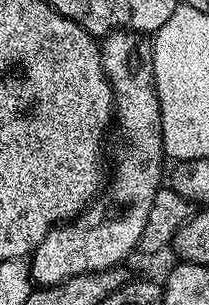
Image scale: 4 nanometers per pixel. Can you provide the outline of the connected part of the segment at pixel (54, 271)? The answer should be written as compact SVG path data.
M114 31L100 45L102 66L114 88L116 125L126 136L126 150L118 161L118 178L110 194L108 189L89 212L59 225L37 245L28 261L30 279L35 286L59 285L76 275L119 268L126 263L122 261L128 260L134 249L136 253L139 248L144 223L148 223L148 211L164 181L164 150L160 103L154 86L154 62L149 52L134 53L138 41L139 38L129 31Z

